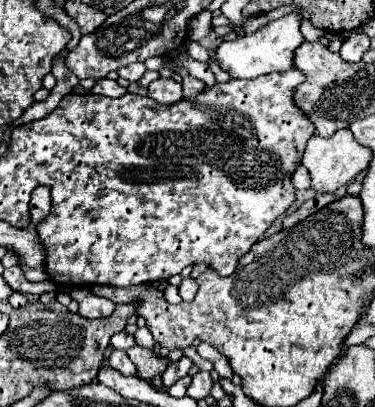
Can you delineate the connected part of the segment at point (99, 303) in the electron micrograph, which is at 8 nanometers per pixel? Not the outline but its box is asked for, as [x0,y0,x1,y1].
[71,288,115,318]

